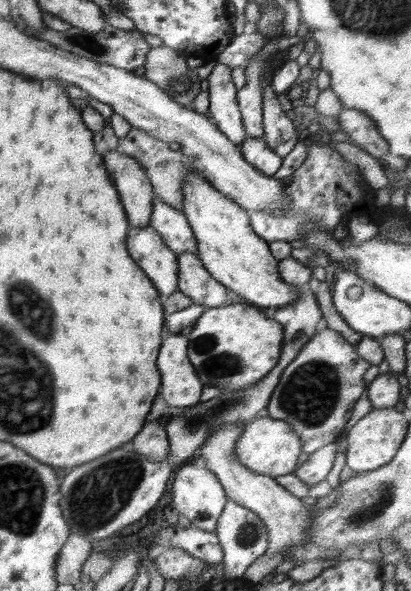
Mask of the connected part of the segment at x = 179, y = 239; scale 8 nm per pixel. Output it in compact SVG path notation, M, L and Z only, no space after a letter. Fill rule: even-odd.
M155 198L149 225L176 254L189 251L197 255L197 242L193 230L182 211L177 211L175 207Z

